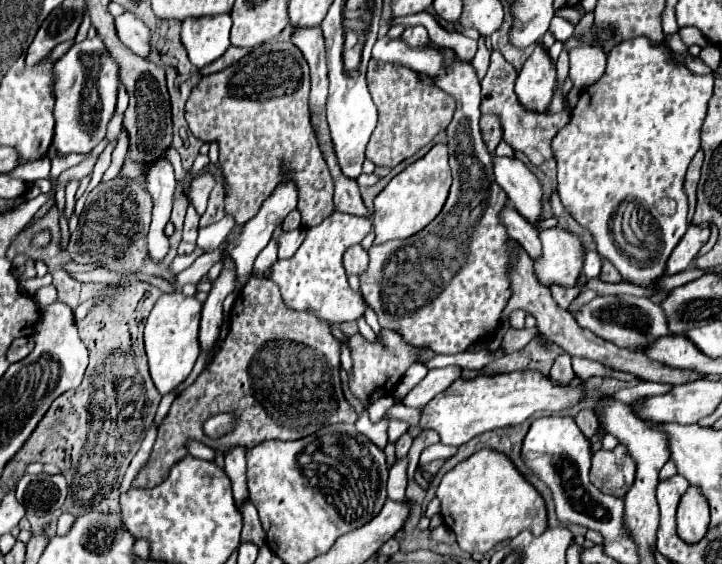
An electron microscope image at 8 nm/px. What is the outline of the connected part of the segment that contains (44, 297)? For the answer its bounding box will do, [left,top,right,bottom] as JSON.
[34,284,58,310]

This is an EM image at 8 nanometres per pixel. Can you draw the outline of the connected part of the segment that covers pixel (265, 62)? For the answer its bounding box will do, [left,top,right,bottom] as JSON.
[186,42,334,228]

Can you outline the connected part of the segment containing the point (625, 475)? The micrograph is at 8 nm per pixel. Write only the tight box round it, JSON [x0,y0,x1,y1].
[590,444,634,494]

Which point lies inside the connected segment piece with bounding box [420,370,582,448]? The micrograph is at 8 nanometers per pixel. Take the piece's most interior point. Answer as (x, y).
(469, 407)

